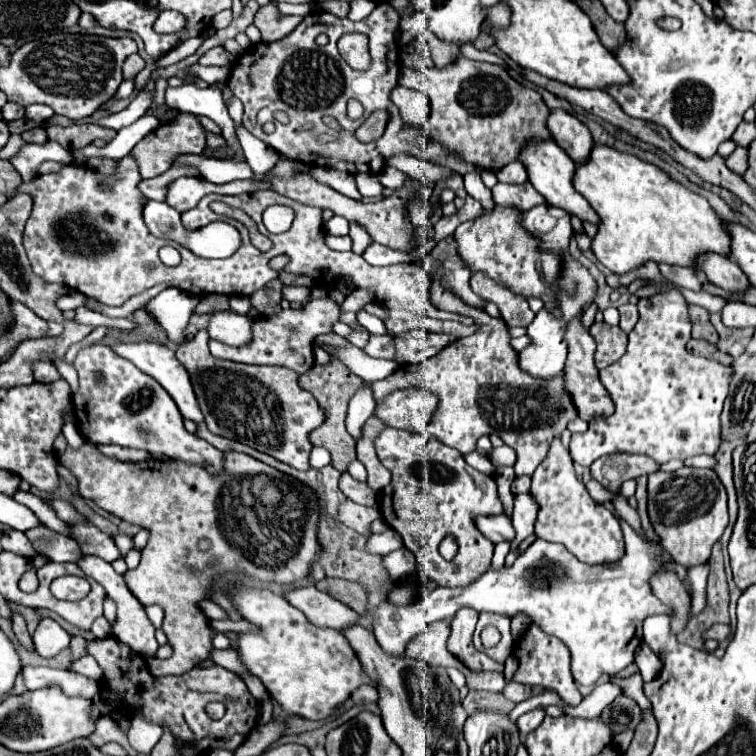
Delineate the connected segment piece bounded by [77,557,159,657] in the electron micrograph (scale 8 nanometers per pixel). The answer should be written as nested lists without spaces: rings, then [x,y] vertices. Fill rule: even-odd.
[[[81,557],[81,559],[77,561],[77,565],[79,565],[79,569],[81,569],[87,577],[97,579],[97,581],[103,585],[103,589],[107,591],[107,595],[115,601],[115,605],[117,605],[117,621],[115,621],[115,625],[113,625],[113,635],[115,635],[121,643],[129,645],[135,653],[139,653],[139,655],[143,655],[143,657],[155,655],[155,651],[157,651],[157,647],[159,647],[157,641],[155,641],[155,627],[153,627],[153,623],[149,621],[149,617],[147,617],[143,605],[141,605],[141,603],[137,601],[137,597],[133,597],[133,593],[127,589],[127,583],[125,583],[123,575],[115,573],[115,569],[113,569],[109,563],[101,561],[99,557]]]

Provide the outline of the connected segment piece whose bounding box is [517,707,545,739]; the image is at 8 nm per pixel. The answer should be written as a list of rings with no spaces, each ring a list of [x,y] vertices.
[[[537,707],[537,709],[533,709],[533,711],[523,713],[523,715],[517,719],[517,727],[519,727],[519,731],[521,731],[521,739],[525,739],[529,731],[533,731],[535,727],[539,727],[543,719],[545,719],[545,709],[543,709],[543,707]]]

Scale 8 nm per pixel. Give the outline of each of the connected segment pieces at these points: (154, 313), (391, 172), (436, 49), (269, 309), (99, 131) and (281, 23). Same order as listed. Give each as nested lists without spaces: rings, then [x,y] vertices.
[[[177,287],[161,291],[157,297],[149,299],[143,309],[149,317],[153,317],[169,335],[169,339],[179,345],[185,341],[185,327],[187,321],[199,303],[199,297],[193,297],[191,293],[183,293]]]
[[[385,167],[379,175],[379,183],[385,187],[385,189],[397,189],[397,185],[401,185],[405,181],[405,173],[393,169],[393,167]]]
[[[425,31],[423,37],[425,37],[425,43],[429,45],[429,49],[433,53],[433,61],[435,61],[437,67],[449,65],[449,63],[453,63],[457,59],[457,55],[459,55],[457,49],[449,49],[447,45],[441,45],[441,41],[437,41],[437,37],[433,37],[431,31]]]
[[[279,279],[267,283],[265,287],[261,287],[259,291],[255,291],[249,297],[251,299],[251,305],[261,315],[275,315],[279,311],[279,303],[281,303],[281,287],[283,287],[283,283]]]
[[[51,125],[47,129],[47,135],[49,135],[49,141],[57,141],[65,149],[81,149],[81,147],[93,143],[95,139],[111,141],[117,135],[117,131],[105,129],[99,125],[71,125],[71,127]]]
[[[265,5],[255,13],[255,27],[261,31],[261,37],[265,43],[279,41],[289,31],[293,31],[303,17],[299,15],[281,15],[275,5]]]

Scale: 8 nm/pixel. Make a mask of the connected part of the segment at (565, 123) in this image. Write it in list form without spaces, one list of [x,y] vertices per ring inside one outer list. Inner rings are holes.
[[[551,109],[547,117],[547,129],[551,133],[551,139],[579,165],[585,163],[591,149],[593,139],[589,129],[573,115],[569,115],[563,109]]]

